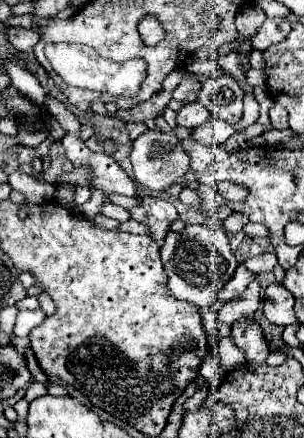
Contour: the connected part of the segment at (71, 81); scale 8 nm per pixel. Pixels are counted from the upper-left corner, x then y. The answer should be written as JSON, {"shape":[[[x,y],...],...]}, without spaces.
{"shape":[[[55,43],[50,44],[44,49],[48,61],[52,63],[54,71],[68,83],[68,85],[76,85],[82,89],[94,89],[94,91],[106,91],[112,95],[126,95],[132,97],[136,95],[144,75],[146,75],[146,63],[142,59],[134,59],[128,61],[124,65],[118,65],[114,61],[102,59],[100,55],[96,55],[94,49],[88,49],[82,44]]]}

